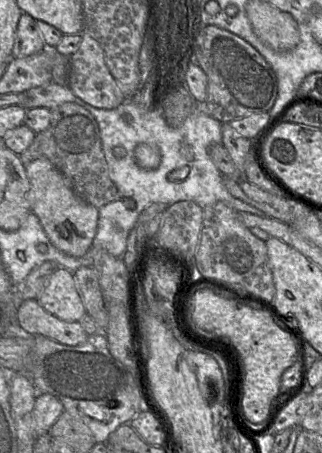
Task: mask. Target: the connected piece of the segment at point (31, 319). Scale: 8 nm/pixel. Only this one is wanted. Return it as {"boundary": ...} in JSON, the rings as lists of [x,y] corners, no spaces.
{"boundary":[[[37,299],[20,303],[17,323],[24,334],[43,336],[68,346],[83,345],[88,335],[80,322],[67,322],[47,312]]]}

